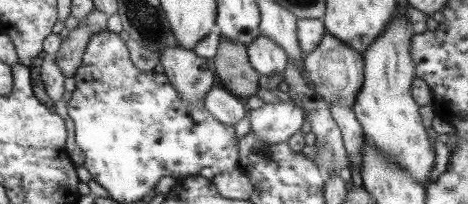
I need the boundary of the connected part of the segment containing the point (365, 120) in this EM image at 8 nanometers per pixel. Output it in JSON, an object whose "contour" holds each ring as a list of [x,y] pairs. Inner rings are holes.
{"contour":[[[406,16],[393,19],[387,29],[362,54],[365,80],[351,108],[362,125],[365,140],[380,148],[380,152],[388,158],[396,160],[410,176],[414,176],[414,180],[426,187],[428,183],[432,183],[429,178],[436,155],[434,150],[430,149],[430,132],[426,132],[421,107],[411,94],[417,68],[410,54],[413,33],[406,27]]]}

